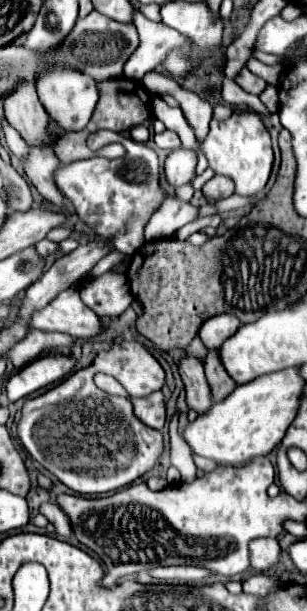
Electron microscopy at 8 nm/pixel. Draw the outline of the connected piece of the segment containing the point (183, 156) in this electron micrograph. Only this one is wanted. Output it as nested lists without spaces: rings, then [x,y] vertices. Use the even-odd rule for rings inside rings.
[[[185,147],[171,151],[165,159],[165,175],[173,187],[179,187],[195,177],[197,155]]]

